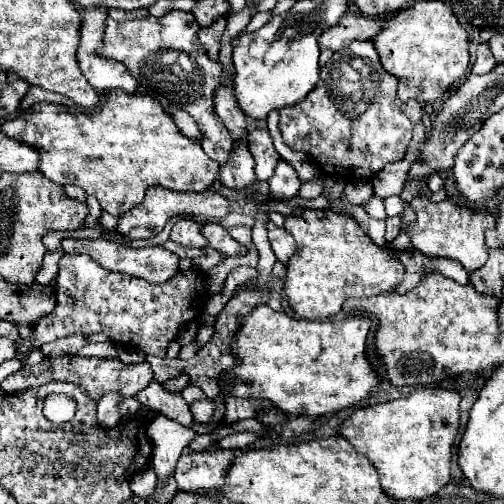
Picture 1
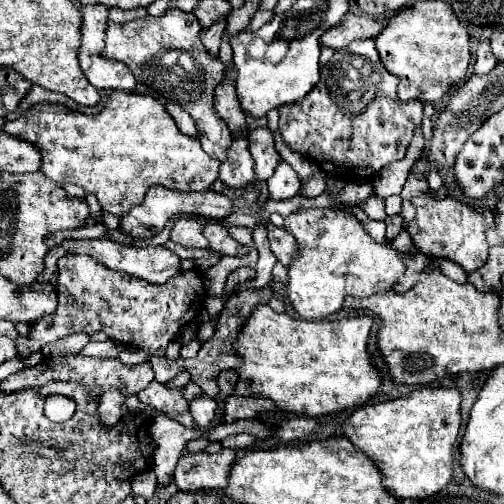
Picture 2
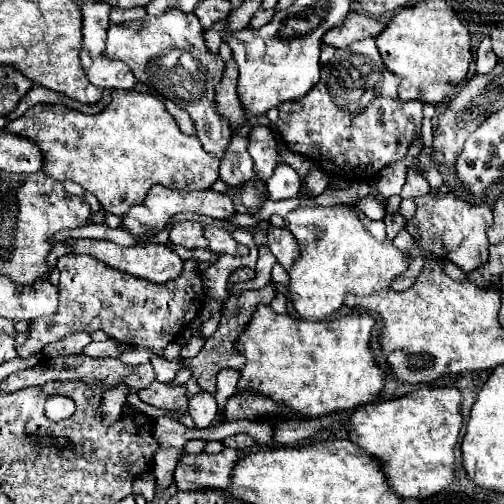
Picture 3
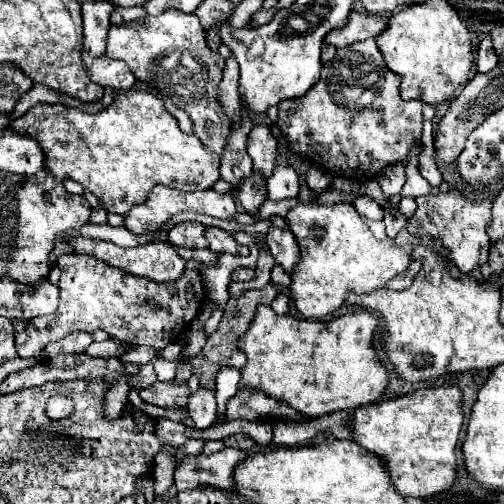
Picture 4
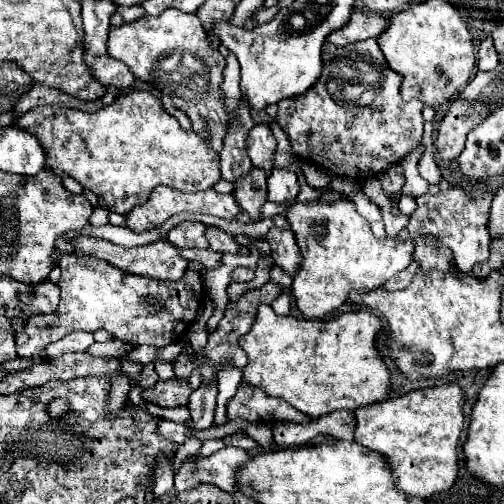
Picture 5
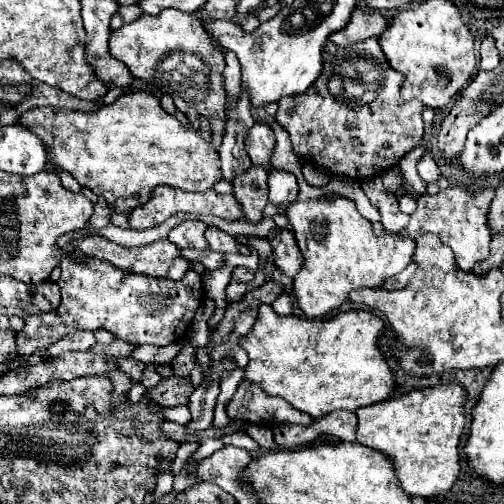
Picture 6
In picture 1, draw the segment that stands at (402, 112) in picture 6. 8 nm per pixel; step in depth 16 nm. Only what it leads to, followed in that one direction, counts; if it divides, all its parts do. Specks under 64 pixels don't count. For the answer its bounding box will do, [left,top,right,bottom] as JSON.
[280,40,422,180]

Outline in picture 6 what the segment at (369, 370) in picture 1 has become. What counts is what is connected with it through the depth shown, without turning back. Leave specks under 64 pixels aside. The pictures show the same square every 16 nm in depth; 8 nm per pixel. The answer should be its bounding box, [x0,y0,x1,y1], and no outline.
[240,304,396,420]

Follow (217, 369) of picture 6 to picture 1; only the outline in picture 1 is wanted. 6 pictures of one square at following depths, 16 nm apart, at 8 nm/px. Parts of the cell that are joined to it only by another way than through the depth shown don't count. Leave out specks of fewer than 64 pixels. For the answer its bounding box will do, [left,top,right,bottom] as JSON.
[190,396,216,426]

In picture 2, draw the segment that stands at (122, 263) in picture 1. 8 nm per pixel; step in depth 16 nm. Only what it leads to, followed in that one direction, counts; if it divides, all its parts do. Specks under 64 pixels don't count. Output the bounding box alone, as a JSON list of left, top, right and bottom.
[62,238,182,284]

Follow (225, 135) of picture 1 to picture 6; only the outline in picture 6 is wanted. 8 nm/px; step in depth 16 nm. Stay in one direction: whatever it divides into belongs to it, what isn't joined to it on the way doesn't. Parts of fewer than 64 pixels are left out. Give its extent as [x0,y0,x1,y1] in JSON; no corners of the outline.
[110,8,224,148]

